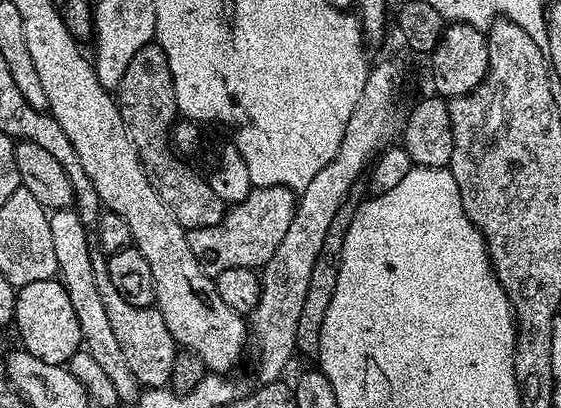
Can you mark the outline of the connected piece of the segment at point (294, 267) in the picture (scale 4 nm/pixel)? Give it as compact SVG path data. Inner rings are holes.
M387 58L370 67L365 80L365 88L361 92L361 100L357 100L357 108L353 108L353 116L349 116L349 124L345 124L345 136L341 136L341 148L309 180L309 184L298 195L295 204L295 215L289 223L289 232L285 232L277 252L261 267L261 300L257 300L257 308L249 316L249 334L253 339L253 346L259 349L259 379L260 383L276 381L286 371L288 363L296 353L295 337L297 336L297 324L301 317L302 305L305 302L305 294L308 291L309 276L312 275L313 264L316 263L317 252L321 249L325 232L336 215L337 208L346 198L349 188L353 182L365 174L365 171L372 165L373 159L396 137L401 126L401 114L399 118L399 97L403 94L403 66L393 59Z

